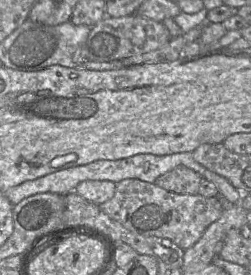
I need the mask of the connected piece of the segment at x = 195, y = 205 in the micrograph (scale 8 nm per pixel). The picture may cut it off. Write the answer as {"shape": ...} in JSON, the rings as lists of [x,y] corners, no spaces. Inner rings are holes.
{"shape":[[[124,179],[116,183],[114,196],[98,206],[101,211],[129,231],[142,236],[169,239],[183,250],[193,246],[208,226],[219,219],[224,210],[217,197],[177,194],[155,183],[139,179]]]}

